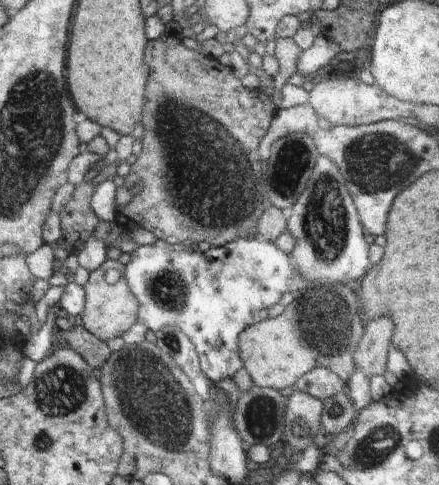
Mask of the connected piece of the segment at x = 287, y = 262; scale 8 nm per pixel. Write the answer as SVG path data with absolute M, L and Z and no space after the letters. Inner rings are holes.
M240 237L233 240L231 243L226 243L221 247L211 247L206 252L202 252L198 249L197 243L190 242L190 245L185 245L182 242L177 245L171 245L166 243L163 239L158 239L154 244L139 246L131 253L130 261L126 265L126 283L130 286L130 291L135 295L136 300L139 300L139 319L146 328L155 331L157 325L162 321L168 322L168 316L170 316L170 322L172 325L182 329L182 332L191 340L194 350L199 358L199 365L201 371L206 374L210 380L214 382L220 382L220 380L226 380L226 378L233 378L236 372L242 368L242 360L240 360L239 352L239 336L246 328L251 327L252 324L268 318L268 310L282 298L282 294L286 292L294 292L301 288L303 280L301 276L295 271L295 265L291 260L291 254L282 252L272 241L262 241L260 238Z

